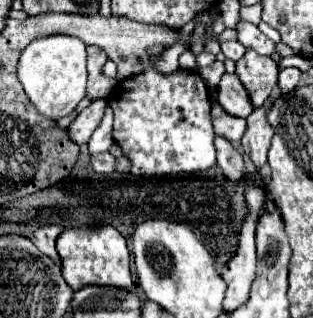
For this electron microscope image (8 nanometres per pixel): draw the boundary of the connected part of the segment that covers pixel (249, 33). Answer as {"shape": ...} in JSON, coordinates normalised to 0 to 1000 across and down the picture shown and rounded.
{"shape":[[[767,66],[767,72],[754,79],[754,91],[760,91],[760,123],[767,123],[767,135],[773,135],[780,148],[812,154],[812,160],[831,167],[831,173],[875,173],[882,135],[863,129],[818,79],[805,79],[805,72],[792,72],[792,66]]]}

